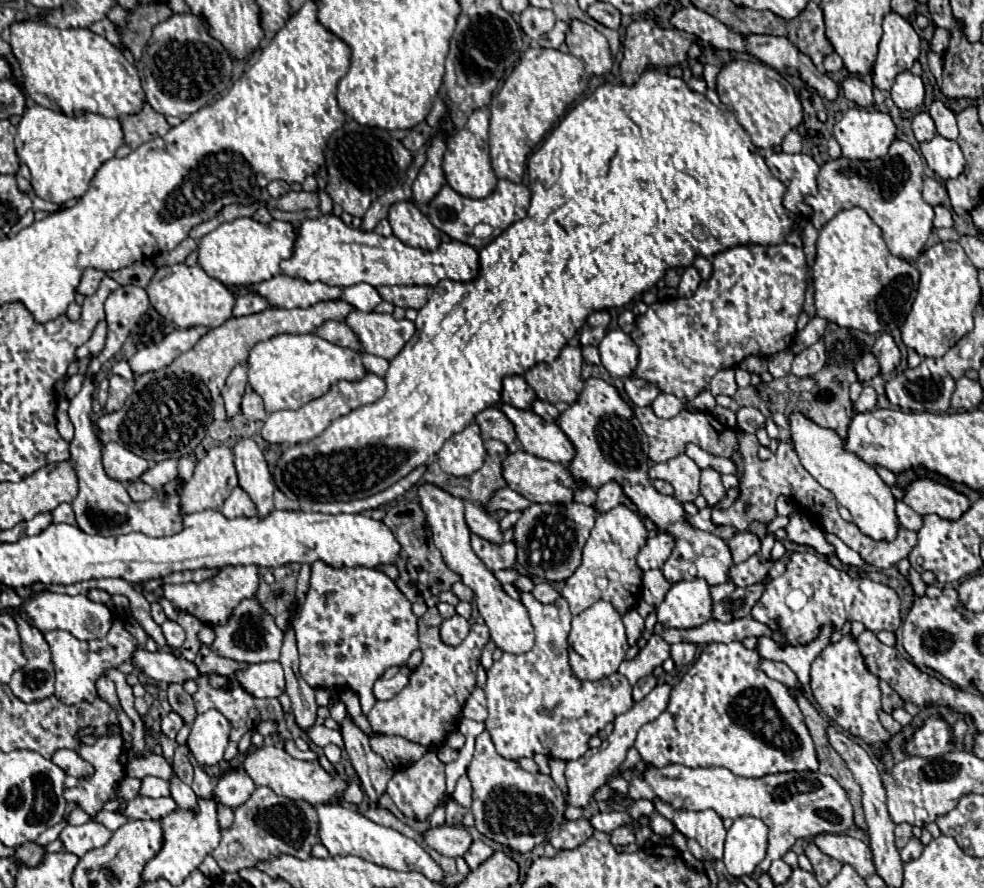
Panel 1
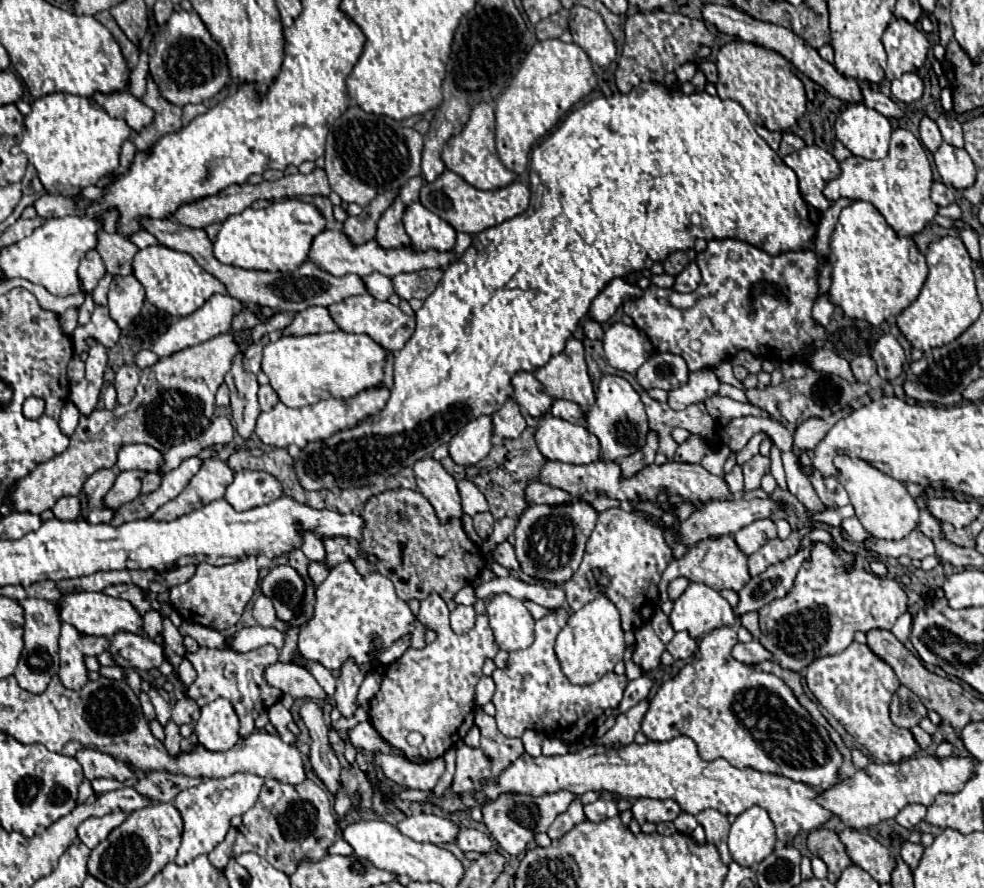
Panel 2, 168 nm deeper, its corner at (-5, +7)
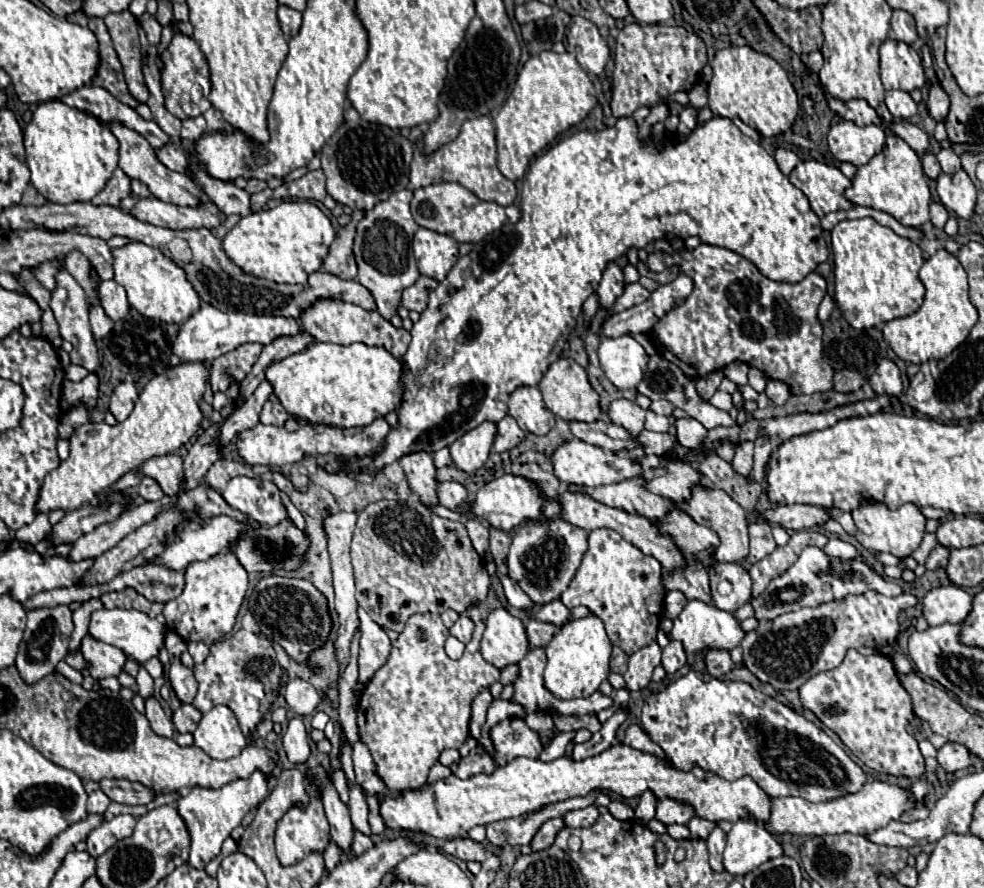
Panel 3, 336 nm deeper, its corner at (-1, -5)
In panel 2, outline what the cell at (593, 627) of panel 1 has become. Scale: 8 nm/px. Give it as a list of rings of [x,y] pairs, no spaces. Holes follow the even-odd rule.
[[[605,597],[595,599],[579,611],[571,613],[567,625],[559,631],[555,643],[555,655],[561,663],[561,671],[573,685],[589,685],[599,681],[605,673],[613,671],[615,663],[623,659],[623,653],[625,641],[621,631],[621,619],[613,603],[609,603],[609,599]]]

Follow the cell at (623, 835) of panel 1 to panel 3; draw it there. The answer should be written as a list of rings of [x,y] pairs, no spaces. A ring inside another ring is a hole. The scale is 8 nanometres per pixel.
[[[661,799],[657,803],[655,819],[661,821],[663,825],[671,825],[671,823],[687,825],[693,819],[693,809],[685,803],[677,803],[673,799]]]

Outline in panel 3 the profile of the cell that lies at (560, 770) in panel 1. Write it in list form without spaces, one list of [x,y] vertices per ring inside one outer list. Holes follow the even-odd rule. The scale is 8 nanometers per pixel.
[[[561,817],[545,821],[545,823],[541,825],[541,829],[537,831],[537,835],[533,837],[531,849],[533,849],[533,851],[543,851],[543,849],[551,847],[553,841],[555,841],[555,837],[557,837],[557,833],[559,833],[563,827],[565,827],[565,823],[563,823]]]

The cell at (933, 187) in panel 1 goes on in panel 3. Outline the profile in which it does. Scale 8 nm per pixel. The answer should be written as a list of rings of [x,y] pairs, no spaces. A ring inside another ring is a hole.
[[[931,203],[931,223],[935,227],[943,227],[949,219],[949,211],[941,203]]]

